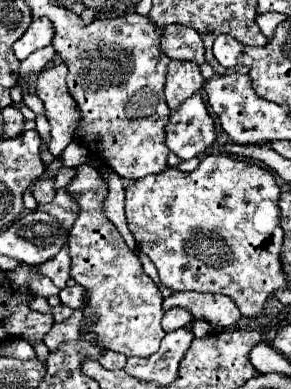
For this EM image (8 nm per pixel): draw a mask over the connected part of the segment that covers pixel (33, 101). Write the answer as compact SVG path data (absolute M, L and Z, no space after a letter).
M34 92L24 94L24 96L22 96L22 102L24 102L32 112L36 112L36 114L44 114L44 104L42 104L42 100L40 100Z

